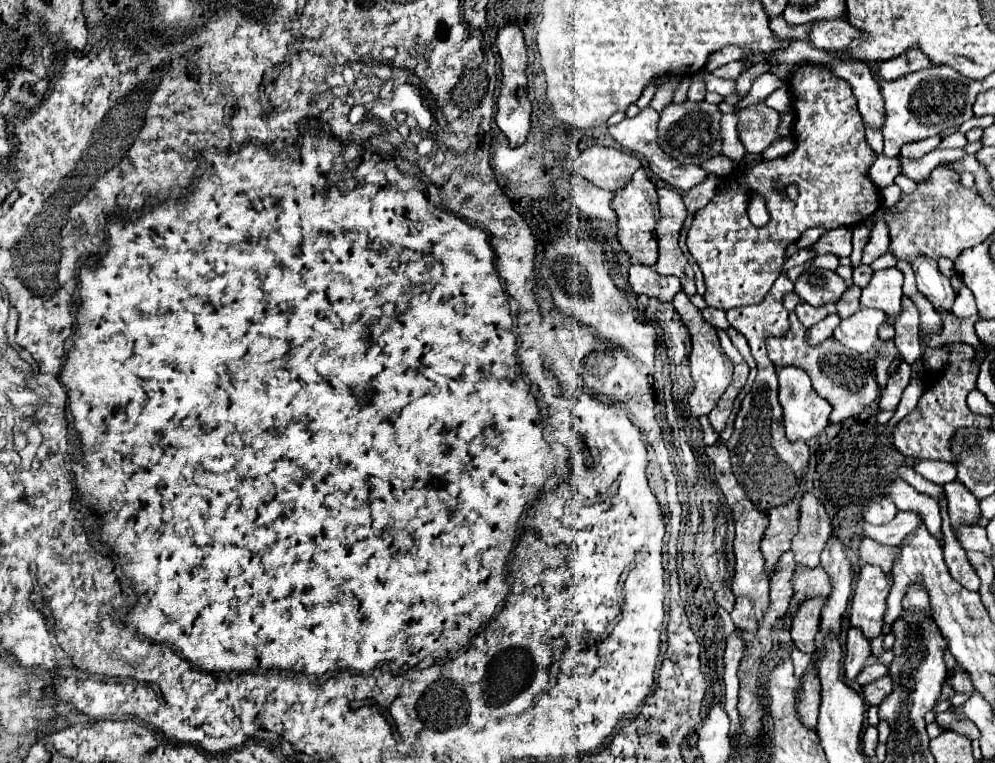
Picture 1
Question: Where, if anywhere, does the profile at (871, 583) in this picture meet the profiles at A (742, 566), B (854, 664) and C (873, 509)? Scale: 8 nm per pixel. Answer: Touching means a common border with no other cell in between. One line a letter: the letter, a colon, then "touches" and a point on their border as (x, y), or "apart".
A: apart
B: touches (861, 632)
C: apart

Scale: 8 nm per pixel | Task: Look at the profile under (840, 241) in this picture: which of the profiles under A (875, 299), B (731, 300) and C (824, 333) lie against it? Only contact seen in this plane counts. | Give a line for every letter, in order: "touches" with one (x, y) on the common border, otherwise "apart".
A: apart
B: touches (840, 227)
C: apart

